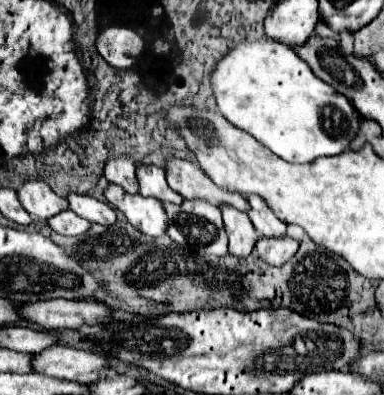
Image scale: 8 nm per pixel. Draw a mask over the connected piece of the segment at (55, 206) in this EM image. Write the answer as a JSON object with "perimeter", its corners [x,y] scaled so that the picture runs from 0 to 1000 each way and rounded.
{"perimeter":[[[70,456],[49,481],[44,496],[55,506],[55,522],[91,552],[117,562],[122,552],[133,552],[138,542],[154,542],[164,532],[180,527],[174,506],[148,496],[128,466],[117,466],[112,456]]]}

